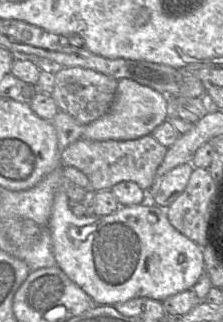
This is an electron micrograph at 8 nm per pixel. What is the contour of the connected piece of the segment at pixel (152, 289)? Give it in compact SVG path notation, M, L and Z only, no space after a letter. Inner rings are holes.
M65 187L57 189L48 221L53 254L57 266L97 305L114 306L139 297L162 302L169 296L192 289L205 272L202 248L175 229L169 222L165 209L150 200L144 200L139 205L121 206L110 215L83 217L78 217L71 212L68 201ZM150 213L157 216L157 222L154 224L147 220Z

